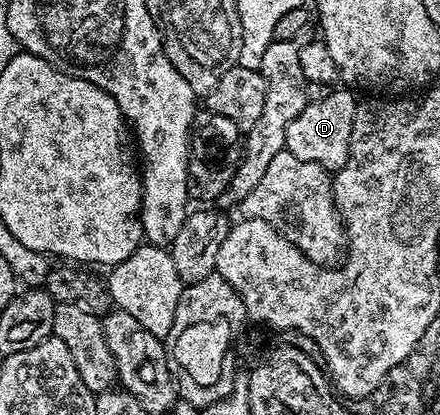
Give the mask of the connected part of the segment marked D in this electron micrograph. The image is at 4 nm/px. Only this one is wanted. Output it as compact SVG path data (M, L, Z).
M338 86L330 91L328 98L307 102L304 110L300 110L300 114L296 114L296 118L292 118L288 125L286 151L296 154L296 158L304 158L304 162L316 162L327 170L343 168L350 156L352 122L356 122L359 105L353 94L349 87Z

